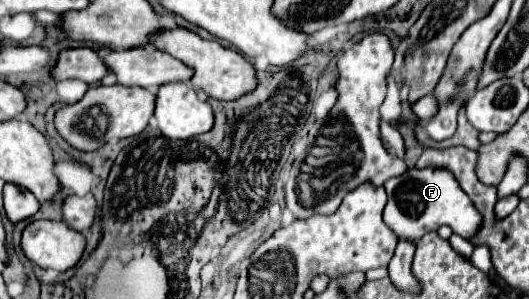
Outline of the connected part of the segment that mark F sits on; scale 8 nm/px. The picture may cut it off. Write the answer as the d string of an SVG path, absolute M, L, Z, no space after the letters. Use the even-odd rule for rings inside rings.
M412 168L402 176L390 178L386 184L388 204L384 208L384 222L398 236L398 240L420 240L424 234L438 230L438 226L448 224L456 234L468 238L474 236L482 224L482 216L474 204L464 196L456 178L442 168Z

